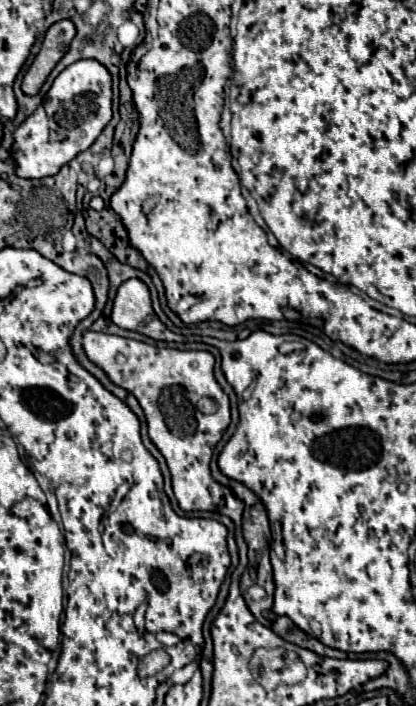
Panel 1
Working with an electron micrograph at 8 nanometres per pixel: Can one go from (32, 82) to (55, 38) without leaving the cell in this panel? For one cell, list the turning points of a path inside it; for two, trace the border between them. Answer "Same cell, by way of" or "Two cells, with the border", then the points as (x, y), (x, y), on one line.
Same cell, by way of (46, 60)

